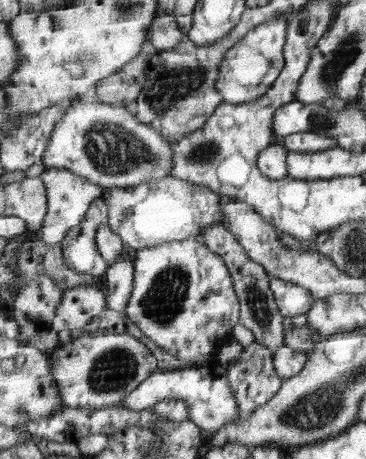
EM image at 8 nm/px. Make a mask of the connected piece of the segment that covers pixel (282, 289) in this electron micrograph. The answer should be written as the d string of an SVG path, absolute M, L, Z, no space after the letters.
M270 276L270 279L280 313L284 316L285 332L295 327L301 327L302 325L292 324L290 318L307 314L316 298L305 287L275 278L275 276Z

